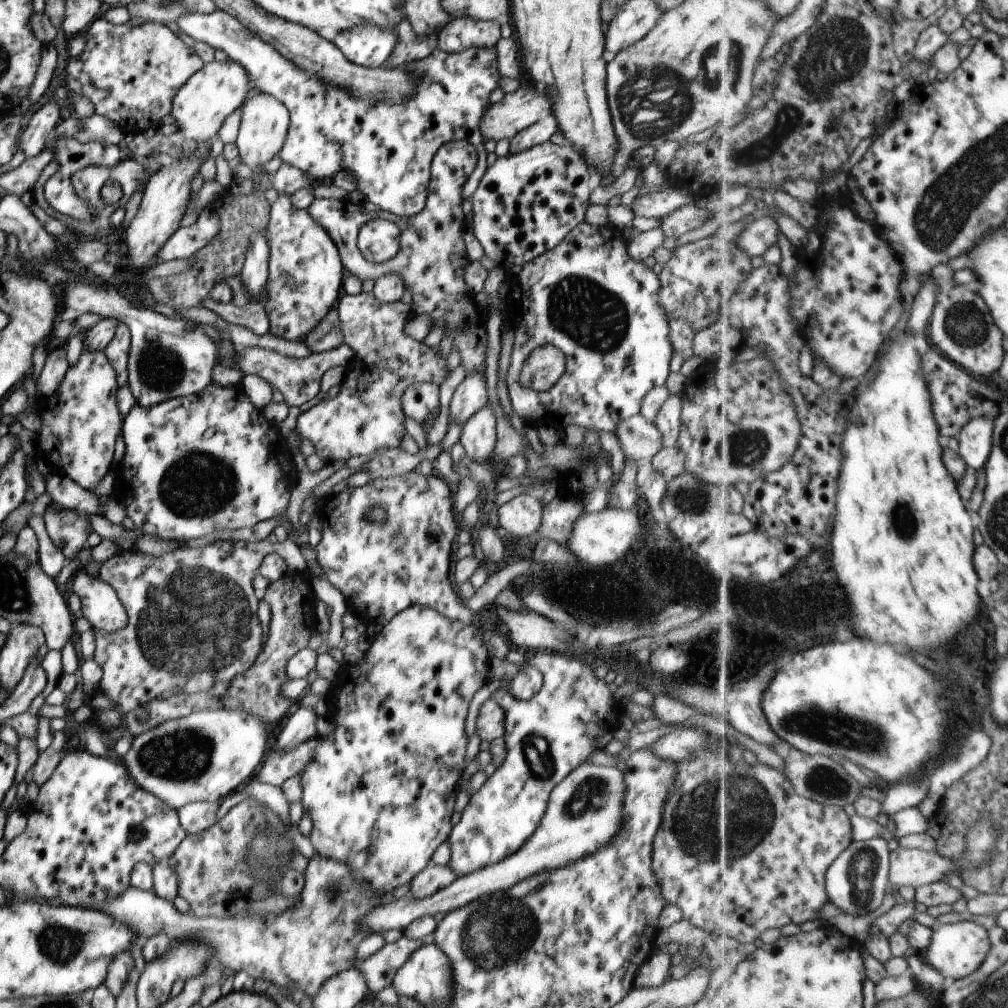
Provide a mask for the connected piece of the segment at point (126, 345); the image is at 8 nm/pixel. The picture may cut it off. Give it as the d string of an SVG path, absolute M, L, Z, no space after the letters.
M119 321L116 334L105 348L105 354L116 373L119 388L128 384L127 360L131 349L131 332L128 326Z

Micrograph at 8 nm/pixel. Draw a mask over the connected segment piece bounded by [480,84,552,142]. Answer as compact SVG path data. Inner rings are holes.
M534 85L520 87L516 92L505 94L497 103L491 104L480 122L484 140L511 139L538 121L542 112L552 109L550 96Z

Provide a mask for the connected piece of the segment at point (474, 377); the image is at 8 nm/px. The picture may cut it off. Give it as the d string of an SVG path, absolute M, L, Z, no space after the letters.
M470 374L465 376L461 383L452 388L452 398L449 403L449 422L458 426L466 424L466 421L488 405L488 390L486 389L486 375Z

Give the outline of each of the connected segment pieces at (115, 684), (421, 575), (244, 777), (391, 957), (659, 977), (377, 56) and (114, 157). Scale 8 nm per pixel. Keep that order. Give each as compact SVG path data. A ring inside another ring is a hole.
M288 538L274 544L268 539L258 542L225 540L198 550L178 548L156 558L124 548L103 562L98 575L116 591L127 612L128 626L114 634L94 634L93 659L102 670L100 693L116 704L114 710L95 711L94 717L102 727L119 726L126 714L147 707L150 700L164 694L204 694L211 692L214 682L230 683L238 674L245 674L260 654L264 638L258 616L259 600L252 582L262 560L272 553L287 561L289 571L308 573L299 545Z
M415 471L404 476L372 479L360 487L347 487L338 494L323 498L320 506L322 538L315 546L317 560L328 582L342 592L349 609L362 611L367 624L384 626L409 606L427 606L450 618L474 626L478 613L466 608L448 580L452 543L458 534L458 518L454 511L452 486L437 473L428 476ZM376 506L386 510L386 522L376 524L366 516Z
M207 707L188 716L167 720L164 724L133 737L129 751L123 756L132 780L177 811L193 802L216 802L244 786L264 762L271 734L266 722L246 710L220 710Z
M403 936L394 943L386 943L365 960L360 960L360 962L356 960L358 970L364 974L372 996L392 986L394 975L420 946L424 946L422 939Z
M657 948L651 957L638 968L633 984L638 988L652 988L664 984L669 979L670 958L671 956L664 948Z
M368 23L338 34L333 43L350 62L374 69L383 67L396 42L396 27L380 28Z
M58 138L54 144L54 156L64 178L89 166L114 168L120 160L120 148L108 142L78 142L74 138Z

